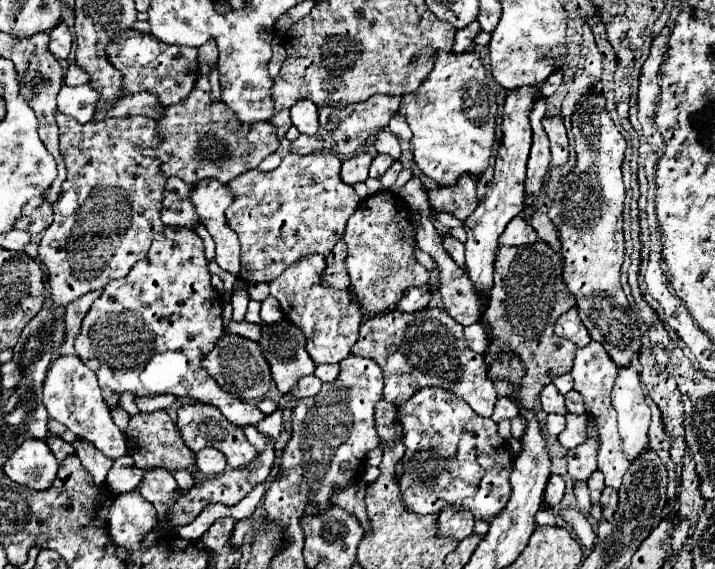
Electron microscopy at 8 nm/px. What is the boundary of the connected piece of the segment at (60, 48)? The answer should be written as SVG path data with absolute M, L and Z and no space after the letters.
M62 22L58 24L58 28L50 30L50 52L58 58L58 60L66 60L72 48L72 34L68 30L68 26Z

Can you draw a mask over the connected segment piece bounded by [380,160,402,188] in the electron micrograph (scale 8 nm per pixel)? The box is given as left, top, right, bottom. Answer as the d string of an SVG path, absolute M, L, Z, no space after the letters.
M396 160L396 162L394 162L394 164L380 176L382 188L392 188L394 182L396 182L396 178L398 178L398 174L400 174L400 170L402 170L402 164Z

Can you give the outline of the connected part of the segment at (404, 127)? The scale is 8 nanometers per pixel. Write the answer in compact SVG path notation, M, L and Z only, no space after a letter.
M394 114L394 116L392 116L392 120L390 120L390 124L388 124L388 128L390 128L390 132L392 132L392 134L396 134L398 138L402 138L402 140L410 142L412 132L410 132L410 128L408 128L408 124L406 124L404 116Z

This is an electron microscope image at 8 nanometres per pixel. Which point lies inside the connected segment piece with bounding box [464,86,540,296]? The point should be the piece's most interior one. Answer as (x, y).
(505, 200)

